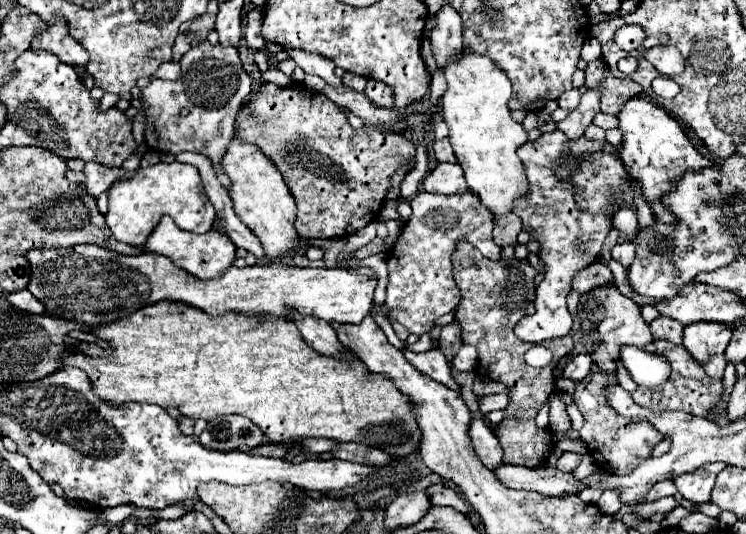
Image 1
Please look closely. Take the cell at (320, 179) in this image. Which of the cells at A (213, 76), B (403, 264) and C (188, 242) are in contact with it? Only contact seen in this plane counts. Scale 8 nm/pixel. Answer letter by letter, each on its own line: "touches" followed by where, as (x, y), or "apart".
A: touches (238, 111)
B: apart
C: apart

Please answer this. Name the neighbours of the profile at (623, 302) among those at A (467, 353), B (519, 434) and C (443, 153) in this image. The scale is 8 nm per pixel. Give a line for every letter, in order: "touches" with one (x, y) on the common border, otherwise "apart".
A: apart
B: touches (573, 341)
C: apart

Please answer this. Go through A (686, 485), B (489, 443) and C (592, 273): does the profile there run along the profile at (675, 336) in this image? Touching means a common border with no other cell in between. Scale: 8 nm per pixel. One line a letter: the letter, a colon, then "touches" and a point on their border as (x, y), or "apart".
A: apart
B: apart
C: apart

